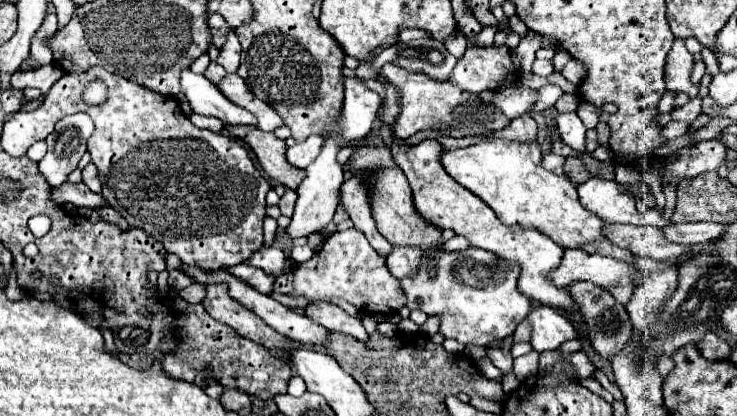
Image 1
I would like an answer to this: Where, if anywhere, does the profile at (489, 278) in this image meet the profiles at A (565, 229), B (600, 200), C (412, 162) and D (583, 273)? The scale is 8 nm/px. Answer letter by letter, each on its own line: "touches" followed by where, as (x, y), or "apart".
A: apart
B: apart
C: touches (507, 261)
D: apart

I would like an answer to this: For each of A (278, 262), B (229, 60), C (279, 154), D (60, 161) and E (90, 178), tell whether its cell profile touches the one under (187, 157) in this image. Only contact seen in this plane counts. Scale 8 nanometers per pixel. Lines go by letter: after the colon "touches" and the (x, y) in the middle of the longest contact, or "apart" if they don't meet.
A: touches (253, 253)
B: apart
C: touches (235, 138)
D: touches (74, 113)
E: touches (98, 176)

